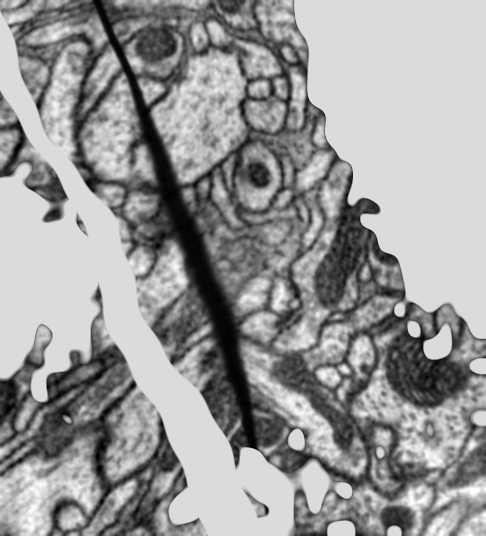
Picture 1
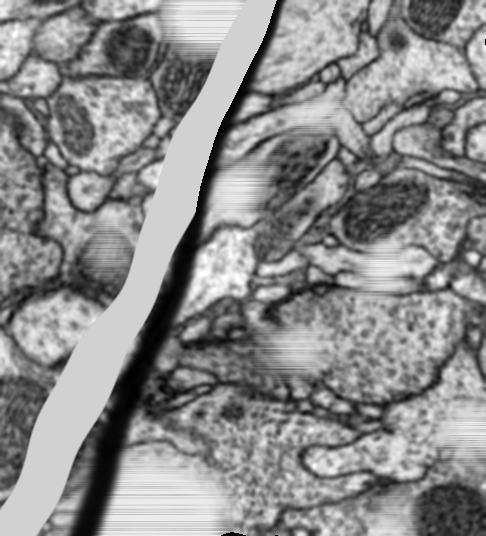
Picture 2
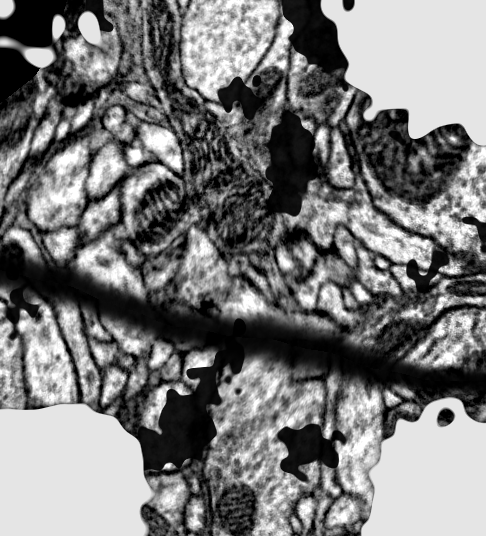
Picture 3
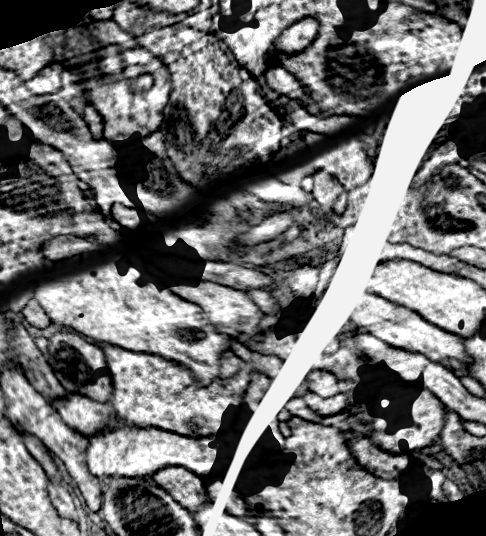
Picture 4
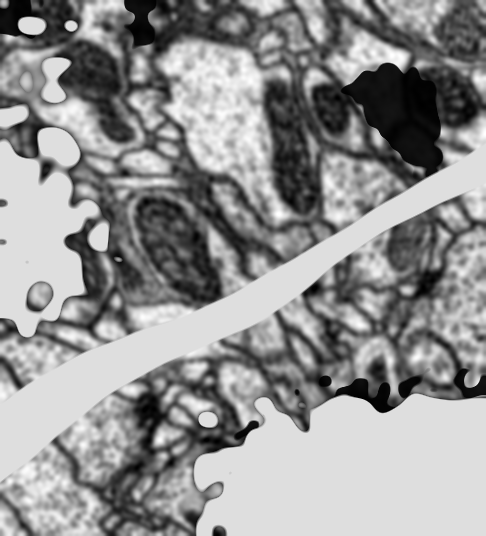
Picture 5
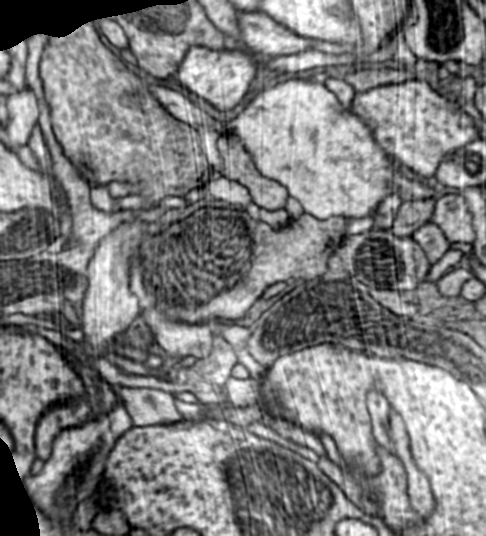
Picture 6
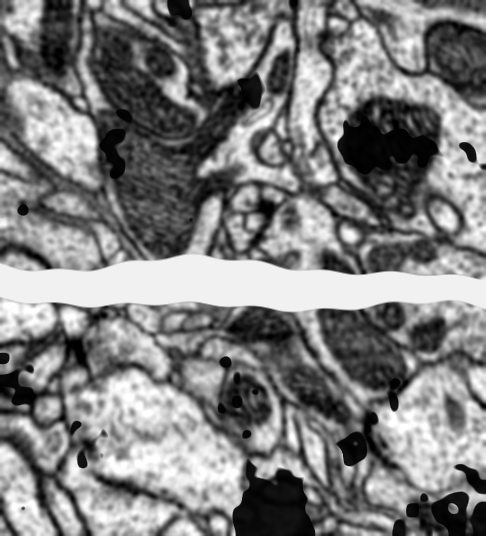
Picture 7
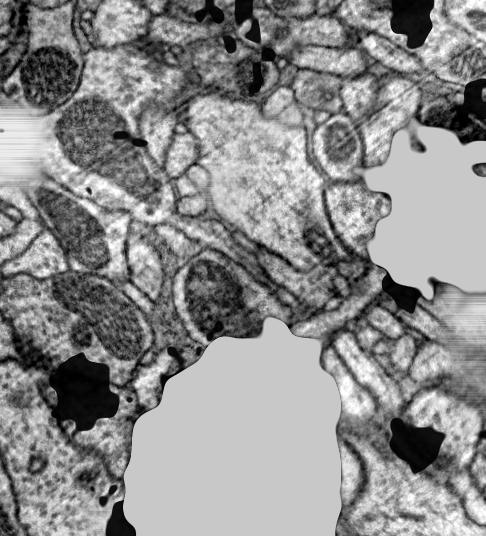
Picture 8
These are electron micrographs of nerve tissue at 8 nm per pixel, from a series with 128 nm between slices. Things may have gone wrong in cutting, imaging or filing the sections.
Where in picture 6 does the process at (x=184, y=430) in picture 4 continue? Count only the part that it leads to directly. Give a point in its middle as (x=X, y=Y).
(x=417, y=126)

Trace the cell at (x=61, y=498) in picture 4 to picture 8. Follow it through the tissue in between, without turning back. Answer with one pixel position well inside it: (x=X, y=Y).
(x=384, y=51)

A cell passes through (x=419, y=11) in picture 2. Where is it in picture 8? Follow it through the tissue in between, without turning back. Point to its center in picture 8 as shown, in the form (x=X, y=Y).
(x=48, y=73)

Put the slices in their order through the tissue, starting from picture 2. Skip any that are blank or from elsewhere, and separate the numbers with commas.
2, 5, 8, 4, 1, 7, 3, 6

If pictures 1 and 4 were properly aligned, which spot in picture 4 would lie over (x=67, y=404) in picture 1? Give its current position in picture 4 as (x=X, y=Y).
(x=469, y=387)

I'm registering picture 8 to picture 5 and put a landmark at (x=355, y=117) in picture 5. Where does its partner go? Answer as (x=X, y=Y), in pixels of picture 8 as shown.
(x=361, y=158)

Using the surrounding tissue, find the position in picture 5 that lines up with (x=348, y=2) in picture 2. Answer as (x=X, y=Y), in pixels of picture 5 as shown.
(x=169, y=62)

